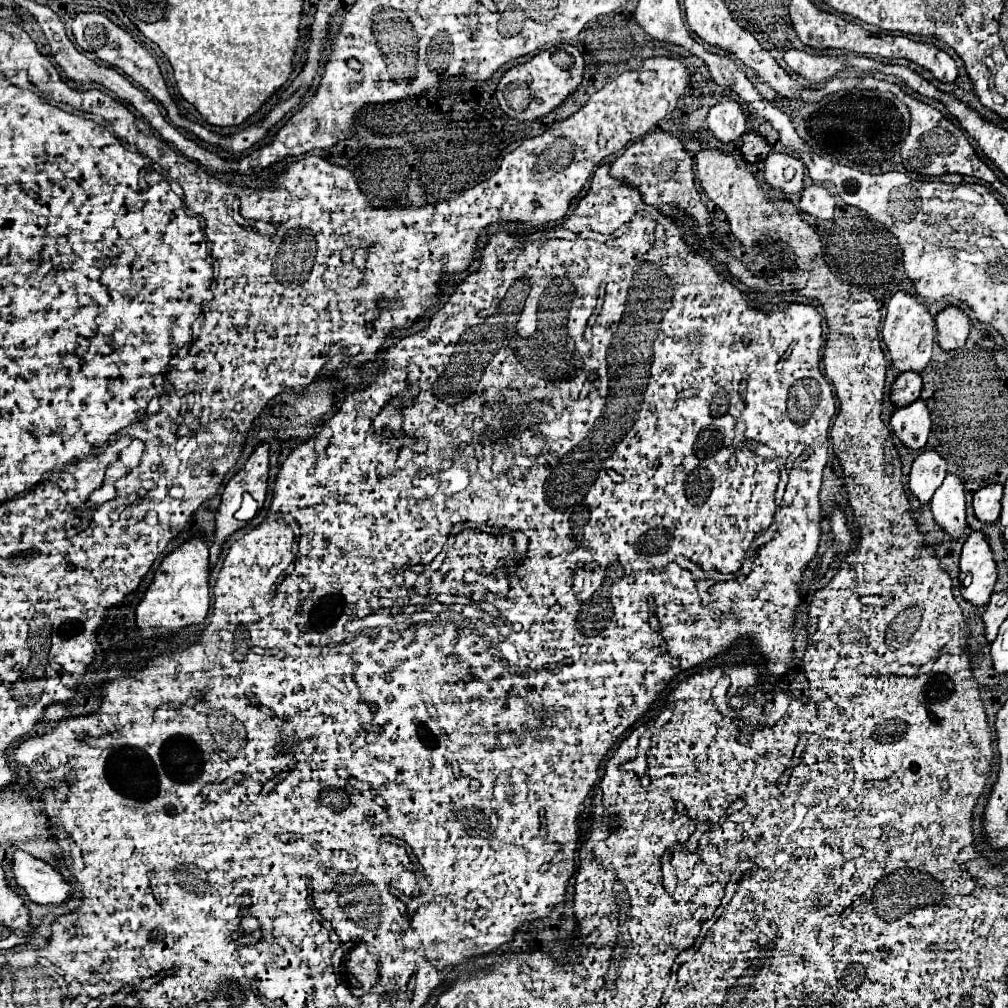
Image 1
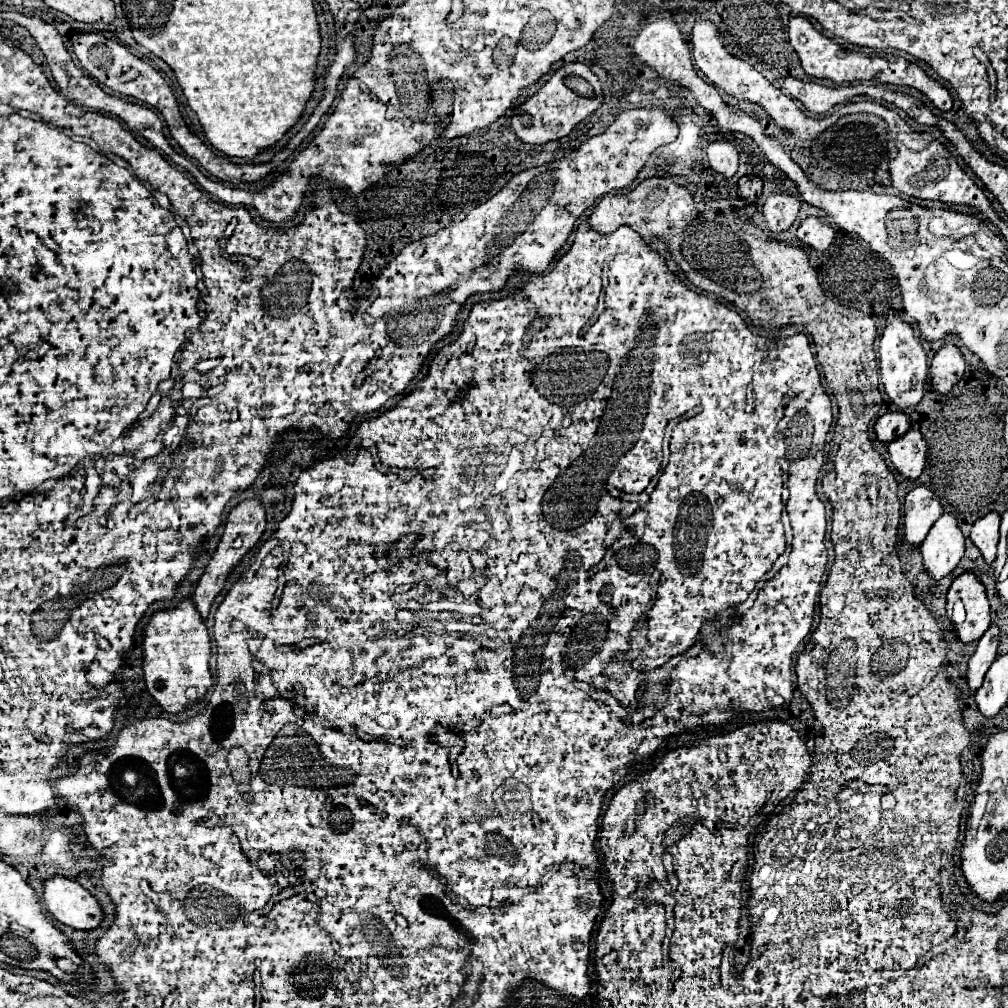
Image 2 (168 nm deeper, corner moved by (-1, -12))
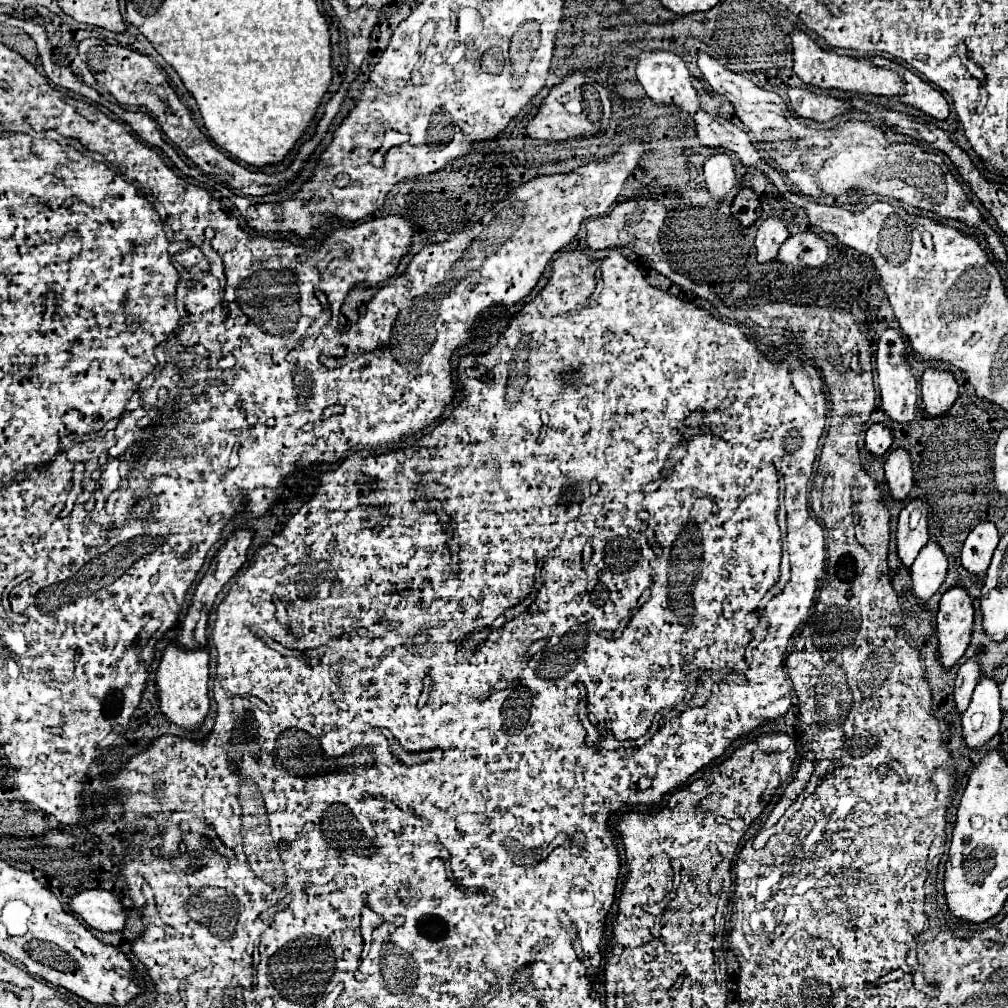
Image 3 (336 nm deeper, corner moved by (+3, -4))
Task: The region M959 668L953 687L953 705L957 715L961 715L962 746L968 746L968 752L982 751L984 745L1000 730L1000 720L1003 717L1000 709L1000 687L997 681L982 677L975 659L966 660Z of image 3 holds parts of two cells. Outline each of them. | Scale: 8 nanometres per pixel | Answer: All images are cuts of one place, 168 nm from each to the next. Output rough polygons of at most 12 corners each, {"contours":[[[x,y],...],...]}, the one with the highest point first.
{"contours":[[[975,659],[959,668],[953,687],[957,715],[968,709],[983,675]],[[980,678],[961,715],[962,746],[982,751],[998,734],[999,684]]]}

